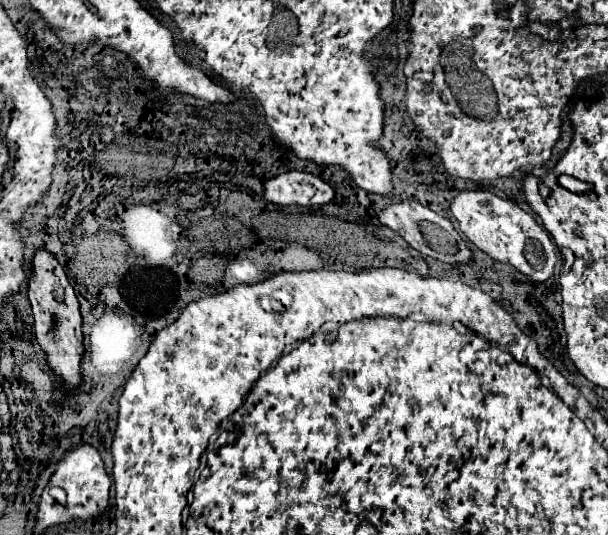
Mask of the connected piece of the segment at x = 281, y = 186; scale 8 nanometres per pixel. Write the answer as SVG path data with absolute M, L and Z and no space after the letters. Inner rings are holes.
M286 171L264 185L264 197L276 205L326 205L334 199L334 189L320 177L304 171Z

